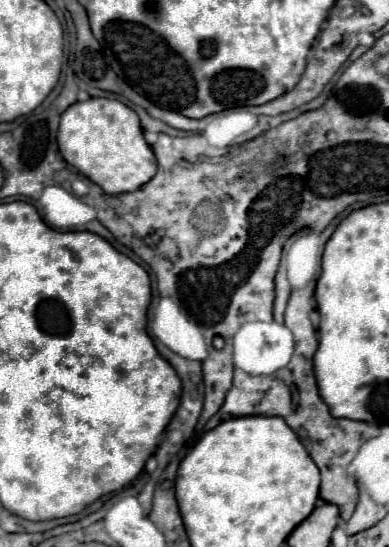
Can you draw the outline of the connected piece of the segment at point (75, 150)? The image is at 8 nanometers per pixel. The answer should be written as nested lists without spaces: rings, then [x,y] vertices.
[[[90,98],[72,104],[60,118],[58,148],[68,164],[98,184],[106,194],[134,192],[156,172],[156,158],[142,136],[138,114],[112,98]]]

